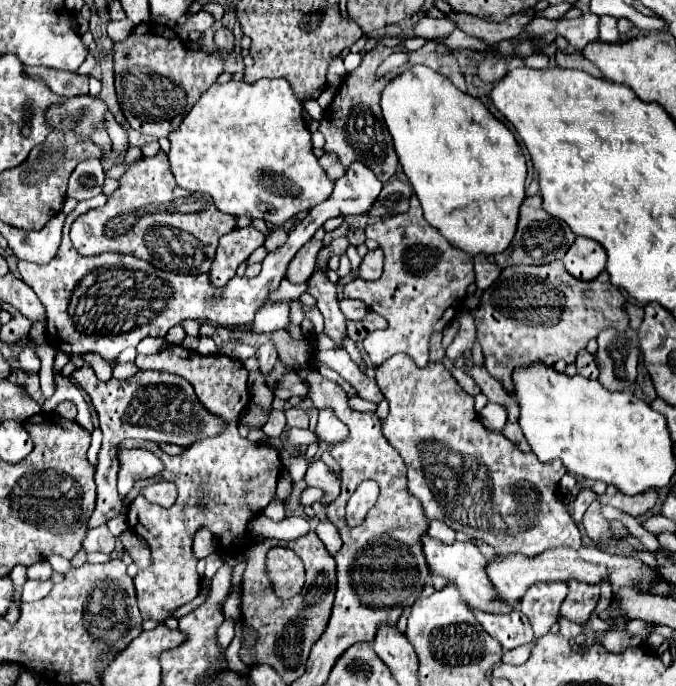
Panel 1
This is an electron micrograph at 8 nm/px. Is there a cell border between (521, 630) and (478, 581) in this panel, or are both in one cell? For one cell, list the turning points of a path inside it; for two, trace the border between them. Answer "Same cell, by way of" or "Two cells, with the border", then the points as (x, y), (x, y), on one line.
Two cells, with the border (473, 610), (481, 610), (496, 614), (505, 614), (510, 613), (513, 609)

